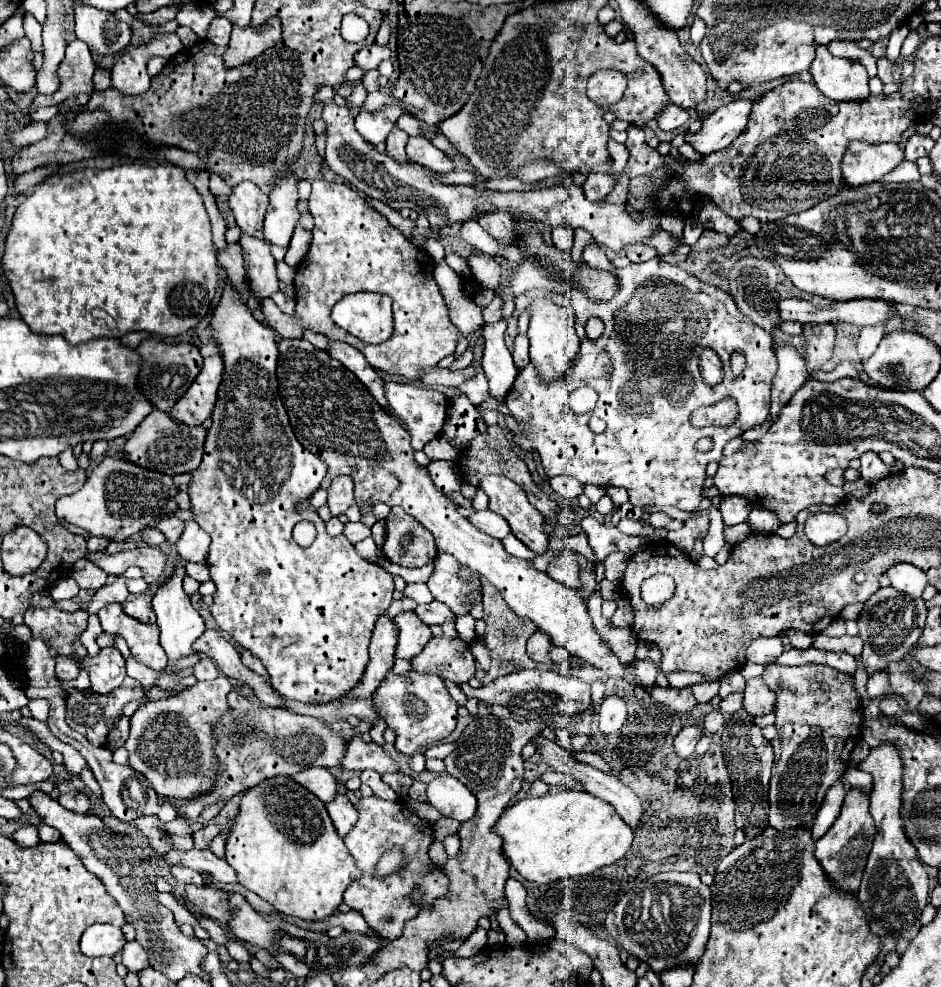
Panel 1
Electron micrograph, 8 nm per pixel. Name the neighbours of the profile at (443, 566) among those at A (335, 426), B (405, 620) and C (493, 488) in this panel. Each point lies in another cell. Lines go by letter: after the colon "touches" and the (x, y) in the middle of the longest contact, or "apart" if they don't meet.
A: touches (452, 556)
B: apart
C: apart

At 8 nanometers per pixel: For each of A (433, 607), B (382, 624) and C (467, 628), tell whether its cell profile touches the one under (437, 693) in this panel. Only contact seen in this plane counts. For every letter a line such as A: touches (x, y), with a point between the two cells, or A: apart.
A: apart
B: touches (381, 682)
C: apart

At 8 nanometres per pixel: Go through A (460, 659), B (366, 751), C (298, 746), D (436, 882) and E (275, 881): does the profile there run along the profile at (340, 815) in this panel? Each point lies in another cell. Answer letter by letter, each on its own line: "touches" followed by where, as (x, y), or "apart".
A: apart
B: apart
C: apart
D: touches (355, 824)
E: touches (332, 823)

